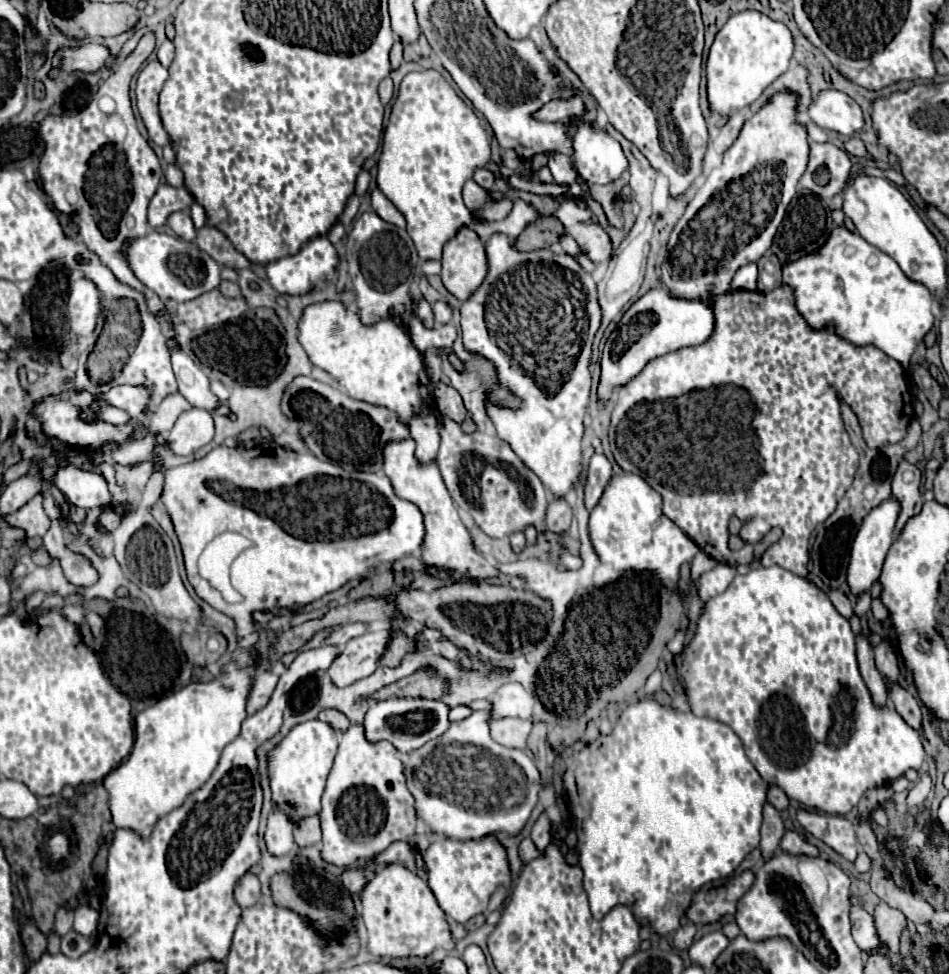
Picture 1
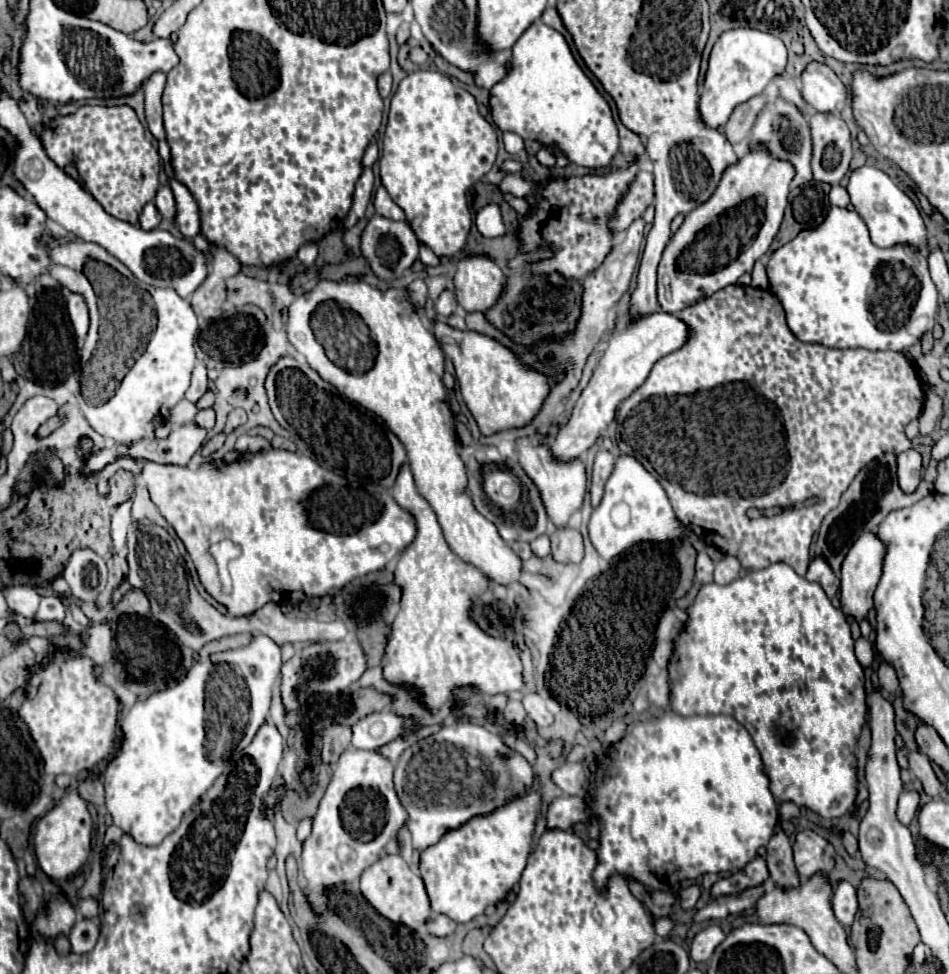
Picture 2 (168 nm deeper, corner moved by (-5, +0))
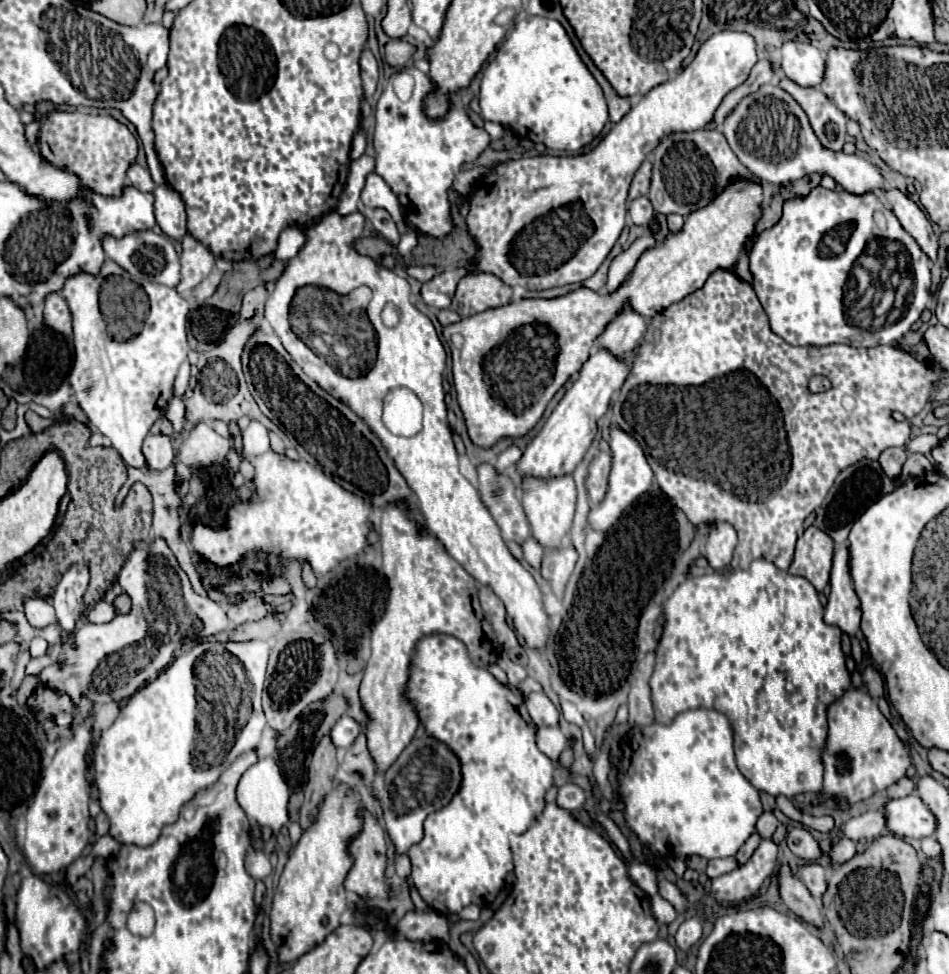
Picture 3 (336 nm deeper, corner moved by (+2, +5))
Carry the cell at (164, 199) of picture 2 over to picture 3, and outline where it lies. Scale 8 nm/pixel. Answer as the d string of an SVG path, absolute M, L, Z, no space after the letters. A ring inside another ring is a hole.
M138 163L130 165L130 169L126 171L126 177L128 177L128 183L140 191L154 191L154 181L152 181L148 169L140 167Z

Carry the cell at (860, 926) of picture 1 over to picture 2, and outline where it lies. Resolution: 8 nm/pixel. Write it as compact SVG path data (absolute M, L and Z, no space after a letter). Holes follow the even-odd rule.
M839 882L837 884L835 896L833 896L833 910L835 910L837 920L845 928L853 926L853 918L859 910L859 902L857 902L857 890L849 882Z

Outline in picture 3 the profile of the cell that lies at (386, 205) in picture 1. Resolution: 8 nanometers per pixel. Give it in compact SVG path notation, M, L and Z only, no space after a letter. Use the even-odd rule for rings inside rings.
M370 173L366 177L366 185L364 185L361 193L361 202L364 206L372 209L384 208L386 211L390 211L390 215L394 217L400 233L408 231L408 225L406 225L404 215L402 215L400 201L394 195L394 191L390 189L390 185L380 175Z

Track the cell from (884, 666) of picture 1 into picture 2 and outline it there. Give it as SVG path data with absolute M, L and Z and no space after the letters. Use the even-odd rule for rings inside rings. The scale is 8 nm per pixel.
M883 662L877 670L879 674L879 686L885 690L885 692L895 692L899 688L899 680L897 680L897 674L893 670L893 666L889 666L889 662Z

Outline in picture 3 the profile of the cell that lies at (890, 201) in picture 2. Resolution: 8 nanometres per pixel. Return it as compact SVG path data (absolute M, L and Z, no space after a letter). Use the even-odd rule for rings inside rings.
M766 83L756 93L742 97L742 101L724 119L722 133L742 165L764 183L784 185L810 173L824 173L830 175L840 187L856 195L886 189L878 167L874 167L870 161L858 155L846 155L842 151L830 153L830 149L822 149L822 143L812 131L804 109L778 85ZM794 133L798 133L798 139L794 139Z

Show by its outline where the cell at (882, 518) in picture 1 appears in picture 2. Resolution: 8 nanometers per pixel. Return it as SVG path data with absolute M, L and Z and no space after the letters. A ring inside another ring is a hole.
M877 532L861 534L861 538L857 538L857 542L851 546L841 566L841 610L845 614L851 614L853 618L861 620L873 608L873 592L881 578L883 558L885 558L885 542L877 538Z

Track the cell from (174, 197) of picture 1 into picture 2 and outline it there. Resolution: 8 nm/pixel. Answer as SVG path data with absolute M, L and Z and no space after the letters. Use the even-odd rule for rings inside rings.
M149 202L139 216L139 226L143 230L153 230L159 226L159 222L161 222L161 214L157 214L157 206L153 206L153 202Z

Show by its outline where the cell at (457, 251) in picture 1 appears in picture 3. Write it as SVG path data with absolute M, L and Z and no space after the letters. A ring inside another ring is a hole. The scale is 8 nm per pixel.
M478 273L478 275L466 275L456 289L456 295L452 299L452 309L460 317L470 317L476 313L482 313L492 307L500 307L510 303L512 289L502 283L492 273Z

